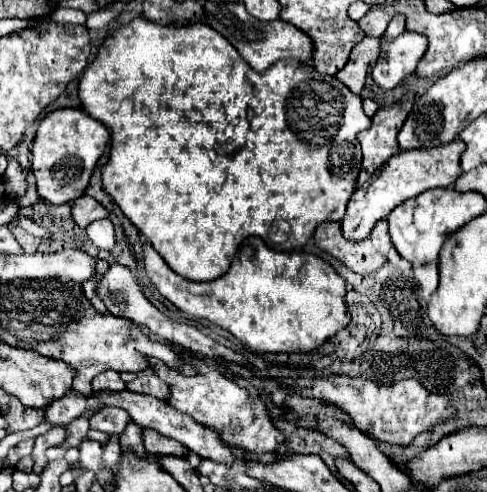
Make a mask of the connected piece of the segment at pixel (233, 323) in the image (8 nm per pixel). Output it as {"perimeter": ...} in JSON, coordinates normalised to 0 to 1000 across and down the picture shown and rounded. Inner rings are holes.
{"perimeter":[[[517,480],[497,492],[497,504],[480,520],[472,549],[431,573],[394,573],[357,557],[333,520],[300,492],[296,496],[300,557],[308,573],[378,638],[423,646],[452,667],[476,675],[497,699],[526,715],[637,715],[694,679],[719,654],[719,634],[710,622],[710,577],[706,565],[661,524],[628,512],[567,512],[554,508],[538,484]]]}

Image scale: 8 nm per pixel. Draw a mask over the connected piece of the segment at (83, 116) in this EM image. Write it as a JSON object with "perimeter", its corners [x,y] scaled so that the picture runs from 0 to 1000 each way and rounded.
{"perimeter":[[[127,220],[103,228],[78,256],[66,297],[66,350],[86,407],[103,415],[136,415],[172,394],[185,354],[226,285],[222,260],[185,240],[172,224]]]}

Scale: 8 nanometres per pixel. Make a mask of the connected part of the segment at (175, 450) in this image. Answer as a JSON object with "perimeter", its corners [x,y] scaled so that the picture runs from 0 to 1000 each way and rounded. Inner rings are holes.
{"perimeter":[[[296,870],[296,902],[300,902],[300,915],[316,927],[341,927],[341,923],[366,927],[366,931],[386,927],[382,907],[374,907],[370,898],[357,898],[357,894],[349,894],[308,870]]]}

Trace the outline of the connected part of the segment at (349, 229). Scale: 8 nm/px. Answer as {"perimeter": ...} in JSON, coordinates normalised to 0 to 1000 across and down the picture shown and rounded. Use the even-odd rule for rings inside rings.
{"perimeter":[[[936,280],[932,289],[920,289],[916,297],[899,301],[875,301],[875,305],[825,305],[813,317],[805,317],[776,350],[776,362],[768,362],[752,382],[727,386],[710,435],[698,451],[706,484],[719,492],[735,492],[760,480],[768,455],[780,443],[793,443],[805,423],[825,415],[838,402],[858,398],[871,386],[883,382],[924,382],[932,378],[932,366],[945,354],[945,317],[953,309],[957,293]]]}

